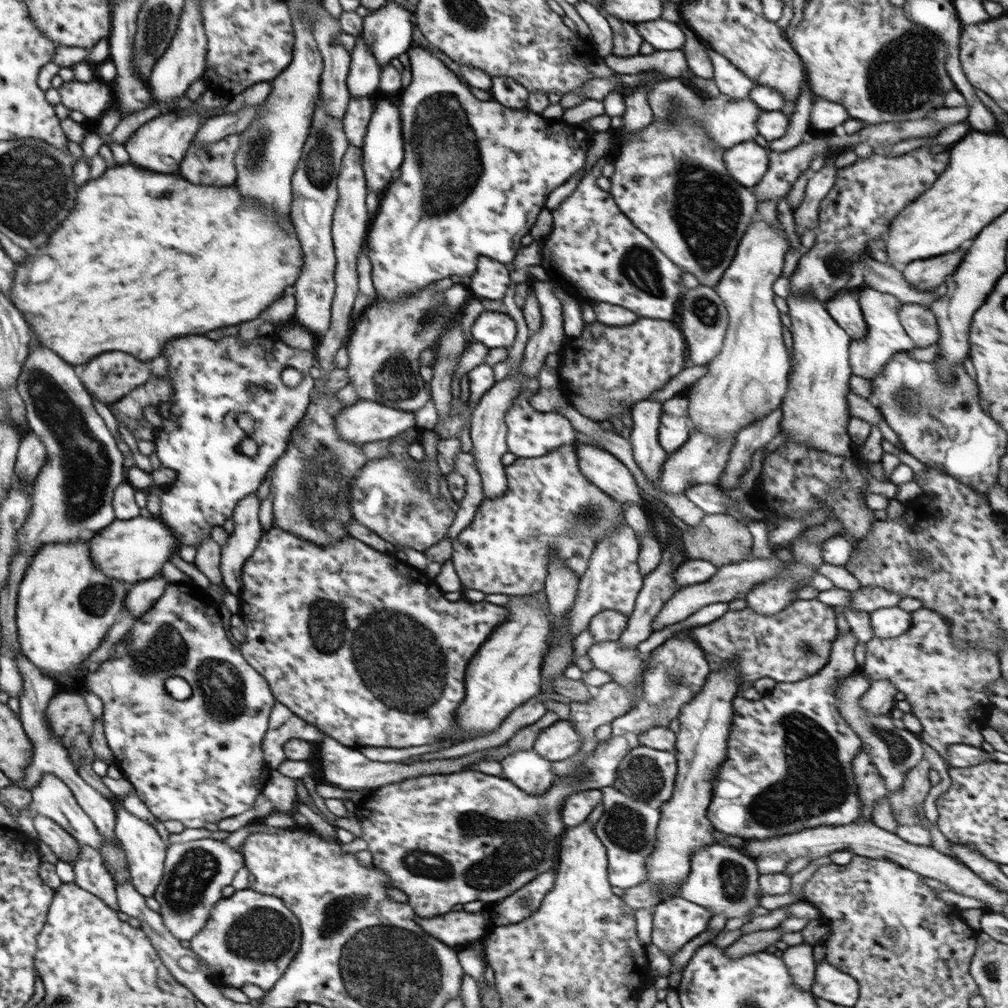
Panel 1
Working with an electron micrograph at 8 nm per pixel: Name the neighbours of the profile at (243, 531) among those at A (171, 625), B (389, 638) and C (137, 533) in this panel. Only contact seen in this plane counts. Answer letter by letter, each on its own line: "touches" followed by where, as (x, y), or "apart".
A: apart
B: touches (244, 564)
C: apart

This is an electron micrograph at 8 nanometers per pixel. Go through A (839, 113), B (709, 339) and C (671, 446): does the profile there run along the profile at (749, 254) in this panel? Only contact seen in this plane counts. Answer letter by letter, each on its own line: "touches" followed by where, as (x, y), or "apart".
A: apart
B: touches (727, 322)
C: touches (688, 412)

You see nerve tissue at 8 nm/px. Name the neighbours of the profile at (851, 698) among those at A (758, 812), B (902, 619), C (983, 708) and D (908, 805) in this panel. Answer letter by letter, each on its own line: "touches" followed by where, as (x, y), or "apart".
A: touches (839, 709)
B: apart
C: touches (865, 674)
D: touches (905, 778)

